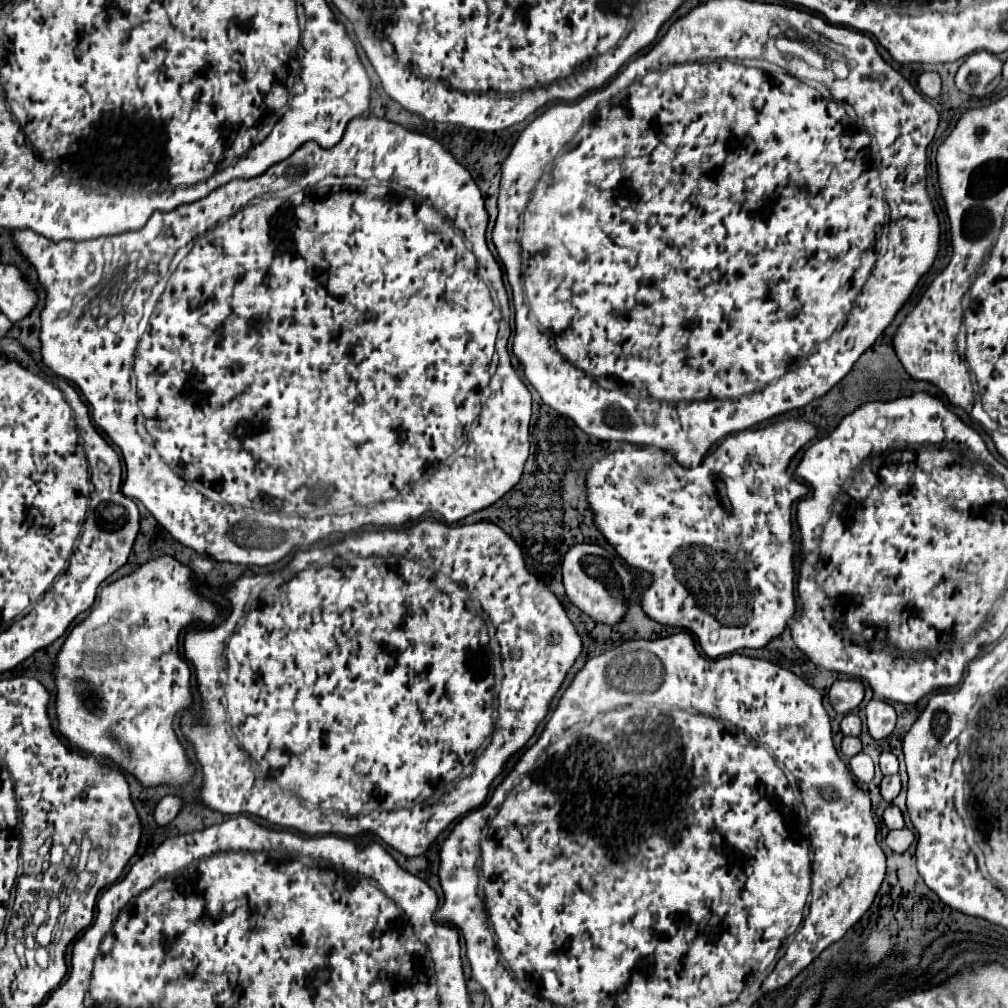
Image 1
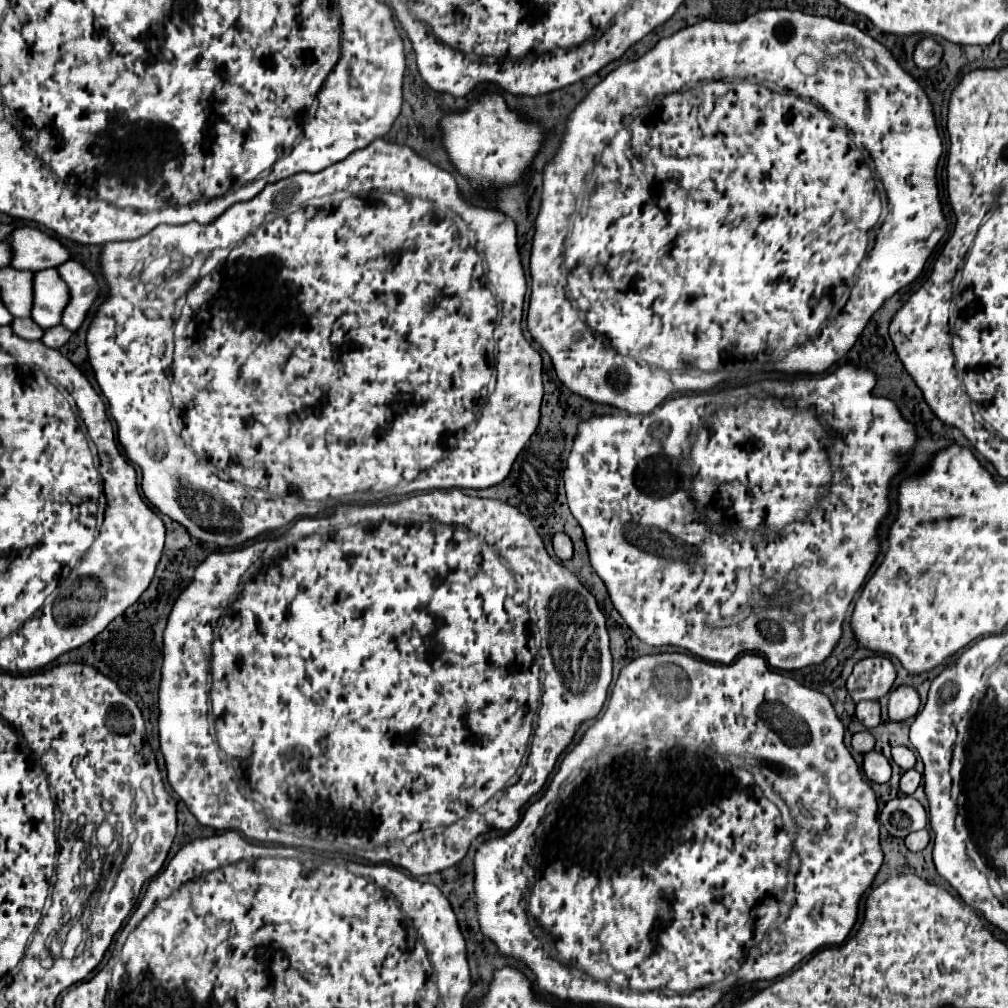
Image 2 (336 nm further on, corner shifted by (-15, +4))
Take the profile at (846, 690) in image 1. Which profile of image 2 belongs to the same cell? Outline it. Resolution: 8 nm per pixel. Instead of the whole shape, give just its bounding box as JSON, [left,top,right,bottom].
[846,655,896,703]

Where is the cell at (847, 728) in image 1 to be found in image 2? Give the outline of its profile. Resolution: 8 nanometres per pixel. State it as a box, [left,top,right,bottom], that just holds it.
[856,701,880,729]

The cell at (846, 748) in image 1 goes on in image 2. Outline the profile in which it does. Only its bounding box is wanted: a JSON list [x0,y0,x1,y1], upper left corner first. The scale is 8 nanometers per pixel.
[852,731,874,753]

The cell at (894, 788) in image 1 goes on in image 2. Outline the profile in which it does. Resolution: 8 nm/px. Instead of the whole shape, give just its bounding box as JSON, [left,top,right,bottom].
[900,769,922,795]

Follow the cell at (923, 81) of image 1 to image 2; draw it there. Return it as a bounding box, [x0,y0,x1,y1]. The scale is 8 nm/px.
[914,37,942,69]

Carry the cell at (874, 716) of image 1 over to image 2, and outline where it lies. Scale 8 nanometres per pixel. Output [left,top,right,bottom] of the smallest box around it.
[888,685,920,721]

